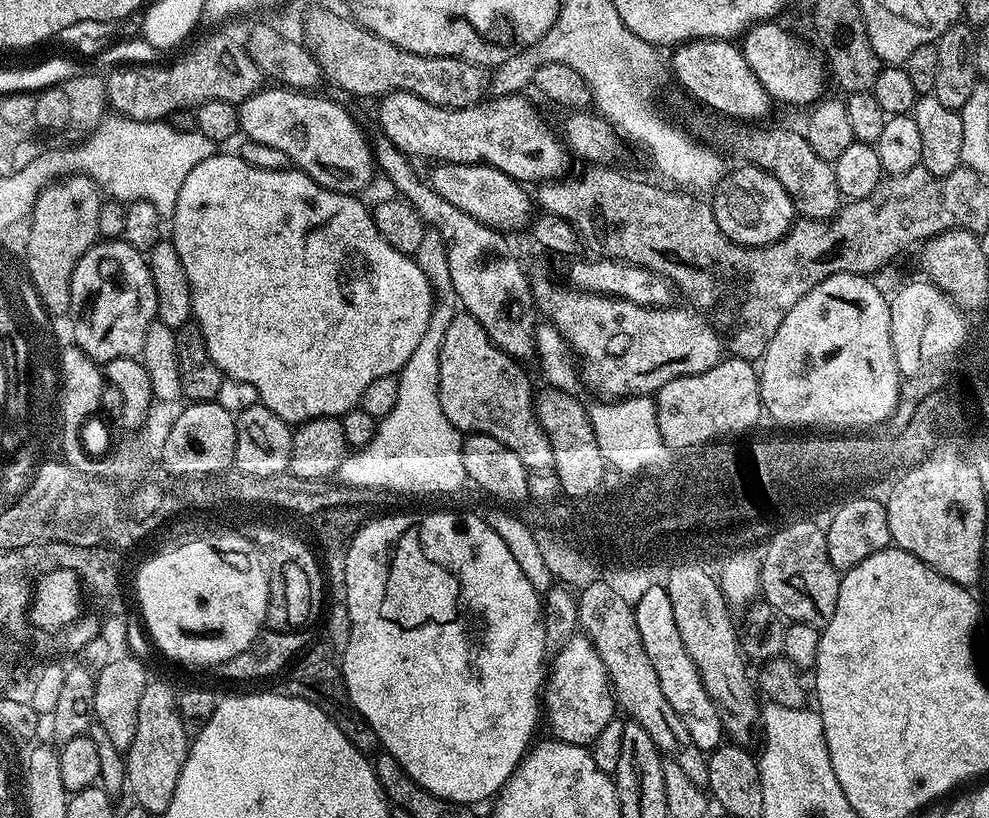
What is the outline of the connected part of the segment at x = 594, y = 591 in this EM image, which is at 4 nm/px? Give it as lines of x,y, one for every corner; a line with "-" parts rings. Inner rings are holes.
599,578
593,584
588,592
582,592
584,602
577,606
579,627
594,650
598,650
602,666
606,666
619,711
625,712
623,715
631,723
640,724
642,730
654,738
654,746
658,746
667,759
682,766
682,771
689,776
690,782
694,782
694,786
707,789
708,756
695,744
694,738
690,738
682,718
674,714
674,706
670,706
666,694
662,694
662,686
658,686
658,674
654,674
654,666
646,655
646,646
642,646
642,634
638,634
635,607
624,607
624,601
604,584
603,579

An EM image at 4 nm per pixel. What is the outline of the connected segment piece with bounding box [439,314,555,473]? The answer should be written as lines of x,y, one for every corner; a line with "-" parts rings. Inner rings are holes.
458,314
453,318
453,322
445,332
445,340
442,342
440,362
439,394
442,414
449,419
457,431
461,434
481,432
490,438
498,438
498,442
514,450
514,454
518,454
518,458
522,458
526,468
533,473
555,469
554,450
550,446
550,438
546,438
536,417
534,391
532,392
532,384
528,381
527,374
520,369
523,367
516,357
502,351
474,317

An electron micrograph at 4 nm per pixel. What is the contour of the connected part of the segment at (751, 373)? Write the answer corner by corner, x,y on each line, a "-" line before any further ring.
735,358
721,359
719,364
715,364
710,370
706,370
702,374
694,374
693,376
683,376
682,378
674,378
668,380
666,386
662,386
660,391
655,393
656,402
656,421
658,422
658,430
662,434
665,445
669,449
672,448
690,448
689,450
699,449
701,446
709,445
713,442
723,441
725,438
732,438
728,436
736,436
739,432
748,432
756,423
759,422
760,416
762,417
762,405
760,402
760,377
757,369
754,367
751,360
738,360

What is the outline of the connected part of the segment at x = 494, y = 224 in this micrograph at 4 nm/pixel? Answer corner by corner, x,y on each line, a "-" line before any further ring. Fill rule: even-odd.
437,163
428,181
440,197
446,198
451,205
463,213
470,214
476,221
489,225
497,231
511,232
516,228
527,229
533,219
534,200
525,185
487,164
450,164

